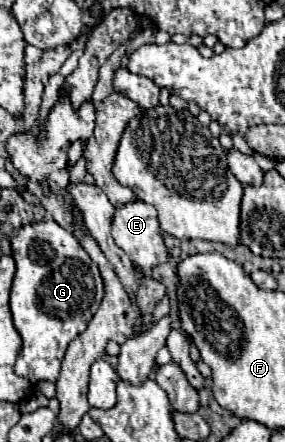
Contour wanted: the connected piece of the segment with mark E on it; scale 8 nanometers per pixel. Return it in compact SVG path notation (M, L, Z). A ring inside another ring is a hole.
M134 201L124 207L116 209L116 215L112 219L112 237L116 245L136 263L142 271L150 271L156 265L166 263L168 251L164 245L164 235L160 233L160 223L158 223L158 213L152 205L144 201Z

